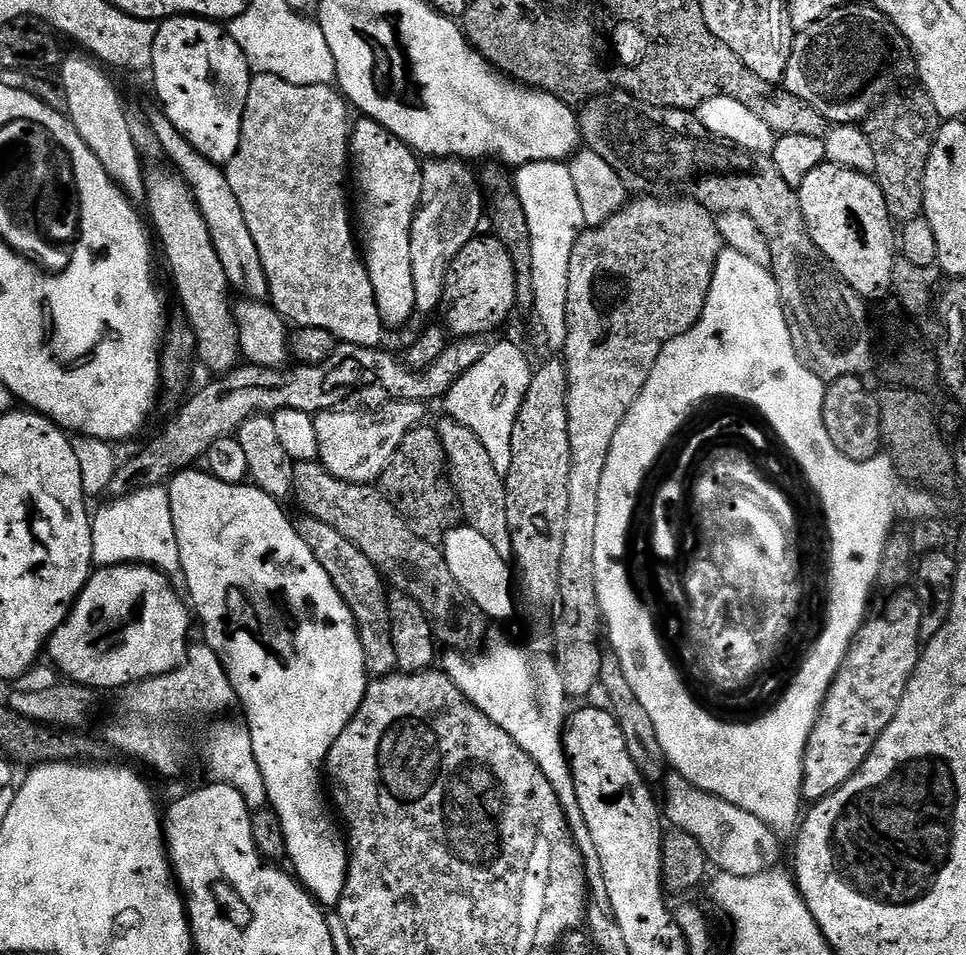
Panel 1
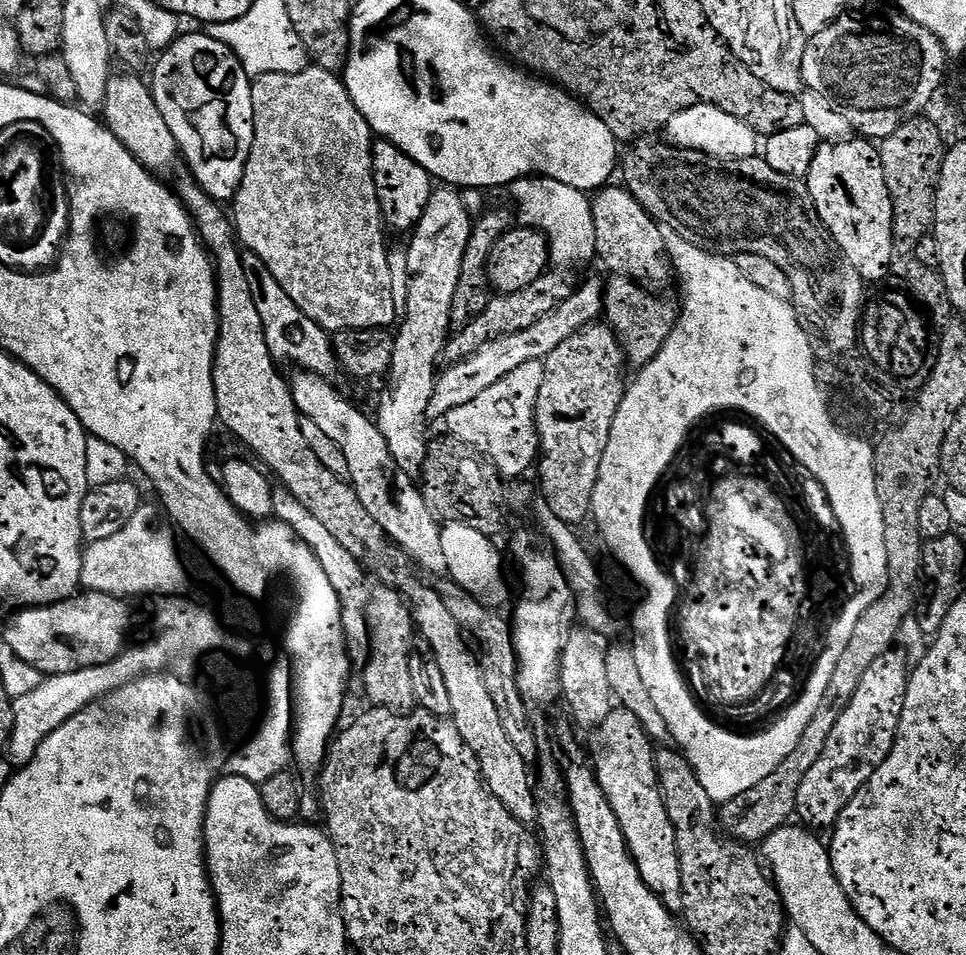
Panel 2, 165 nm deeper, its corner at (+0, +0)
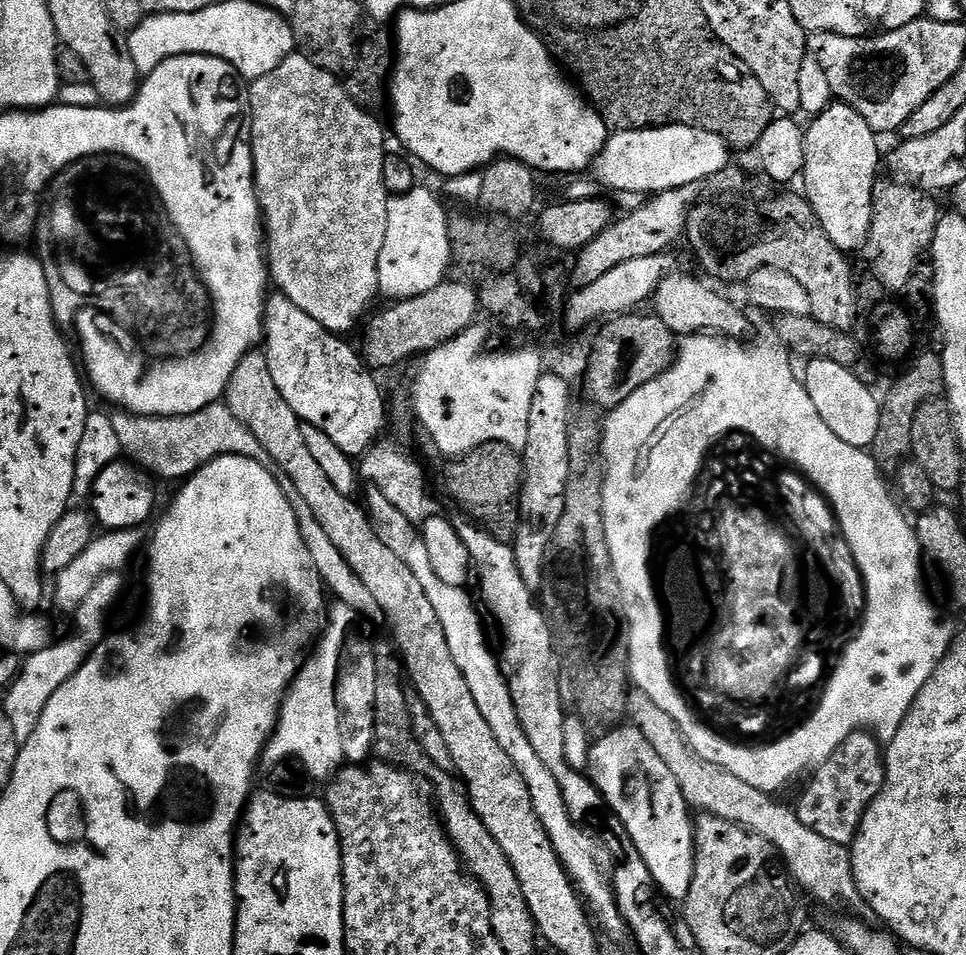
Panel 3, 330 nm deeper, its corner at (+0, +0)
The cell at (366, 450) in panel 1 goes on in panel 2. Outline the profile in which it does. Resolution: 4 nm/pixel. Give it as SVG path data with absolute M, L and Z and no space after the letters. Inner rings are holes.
M588 280L584 285L577 287L550 314L545 314L534 326L526 330L518 330L518 334L506 334L502 338L494 338L482 346L482 350L474 350L470 358L466 358L457 364L449 364L436 377L434 394L428 403L428 416L447 417L450 410L458 406L466 406L466 402L474 402L482 390L490 390L494 382L502 382L506 374L514 374L518 366L526 366L526 362L539 360L543 362L552 350L557 349L566 338L576 334L583 327L593 322L599 321L604 308L604 285L605 281Z

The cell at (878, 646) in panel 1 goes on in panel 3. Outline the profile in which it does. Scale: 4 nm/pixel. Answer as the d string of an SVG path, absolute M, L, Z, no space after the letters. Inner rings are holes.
M867 730L852 732L850 738L846 738L846 742L842 742L834 754L830 754L826 763L811 773L812 781L800 796L800 805L795 805L796 817L802 826L810 826L814 834L822 834L826 842L851 845L868 805L882 790L885 771L886 756L881 741Z

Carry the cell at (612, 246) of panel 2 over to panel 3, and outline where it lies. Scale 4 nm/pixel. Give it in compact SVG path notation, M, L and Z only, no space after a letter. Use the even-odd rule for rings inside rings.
M679 270L673 271L656 287L654 297L655 315L675 333L677 337L697 334L719 334L725 338L744 338L748 332L748 320L740 313L736 304L731 304L720 292L711 288L711 283L703 284L696 276L687 276Z

